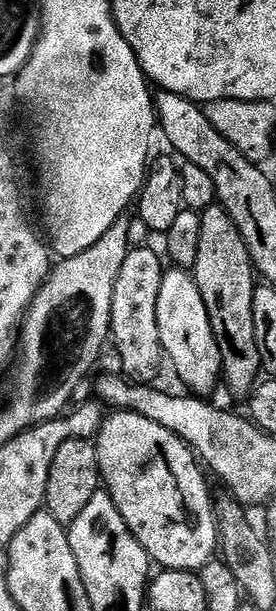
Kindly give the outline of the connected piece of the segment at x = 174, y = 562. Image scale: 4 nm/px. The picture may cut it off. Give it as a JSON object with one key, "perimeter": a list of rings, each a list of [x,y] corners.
{"perimeter":[[[114,410],[106,418],[95,444],[100,482],[115,501],[119,513],[123,513],[123,521],[127,521],[131,533],[139,541],[139,545],[143,545],[150,560],[166,571],[200,572],[201,568],[208,565],[219,551],[215,495],[209,492],[206,472],[189,444],[163,425],[139,413],[119,410]]]}

